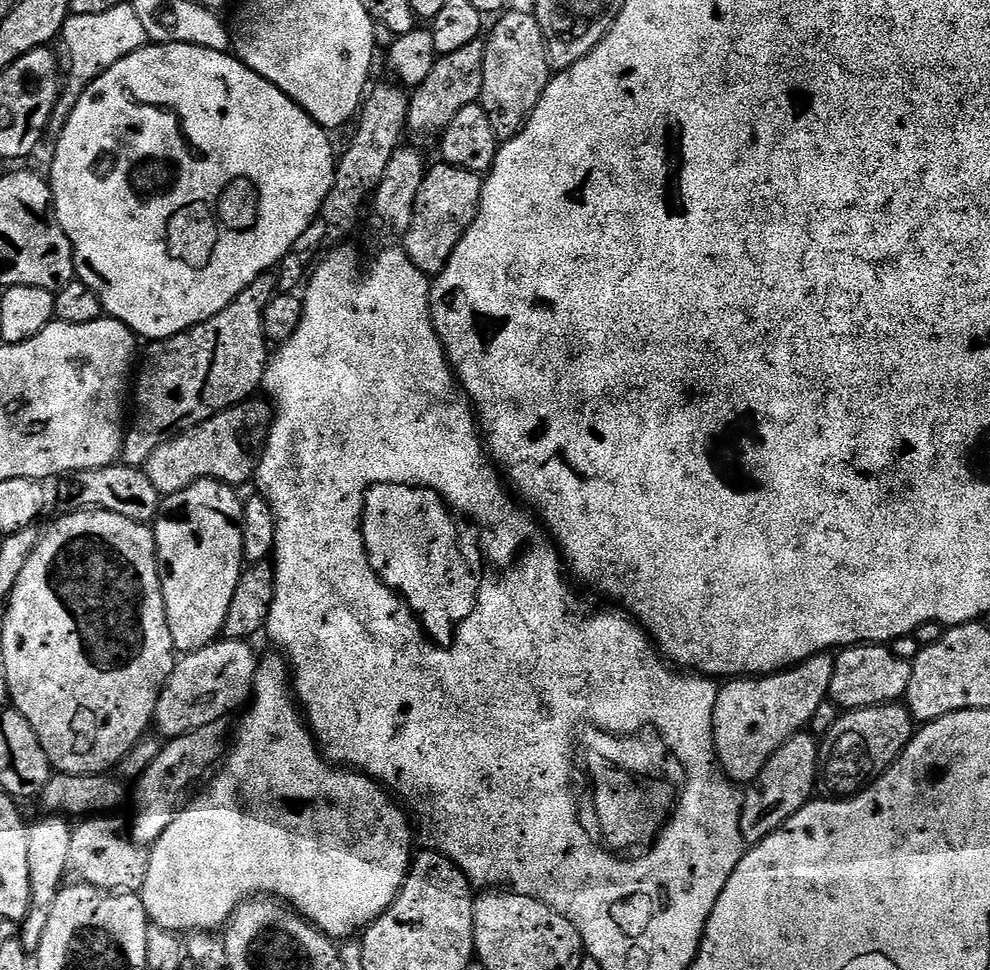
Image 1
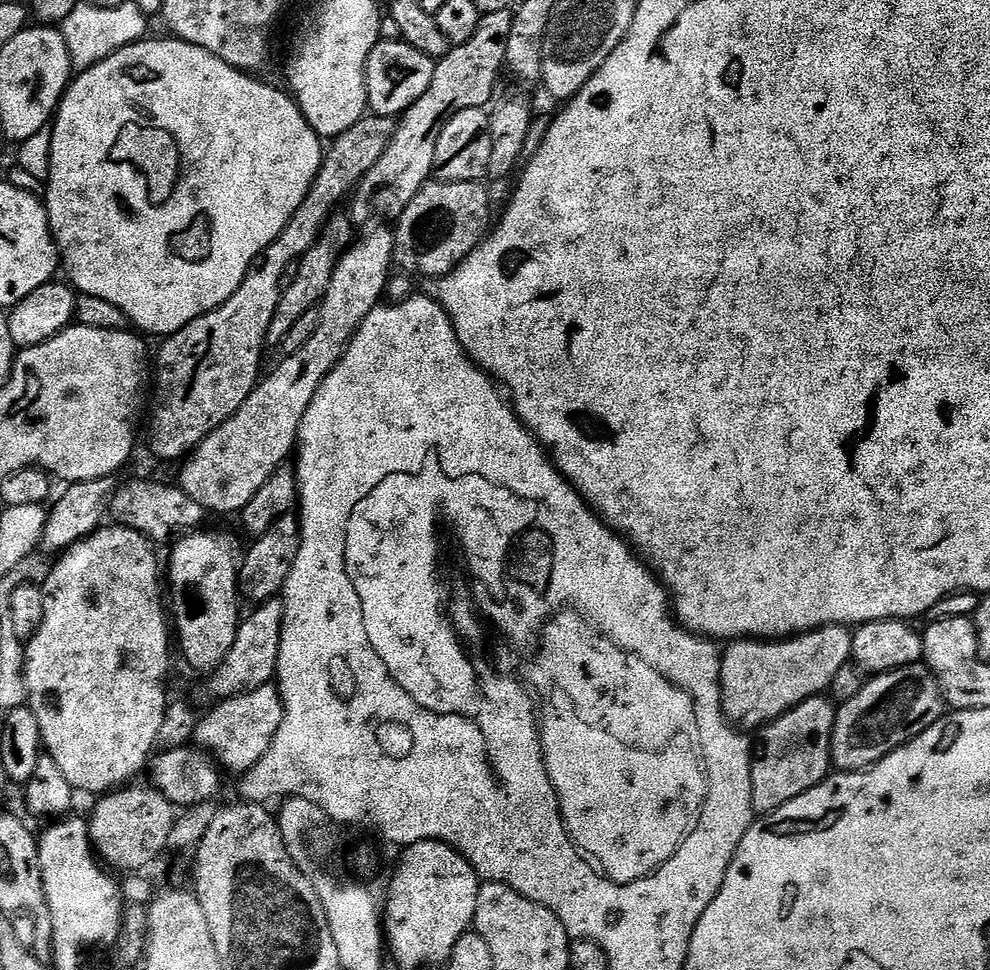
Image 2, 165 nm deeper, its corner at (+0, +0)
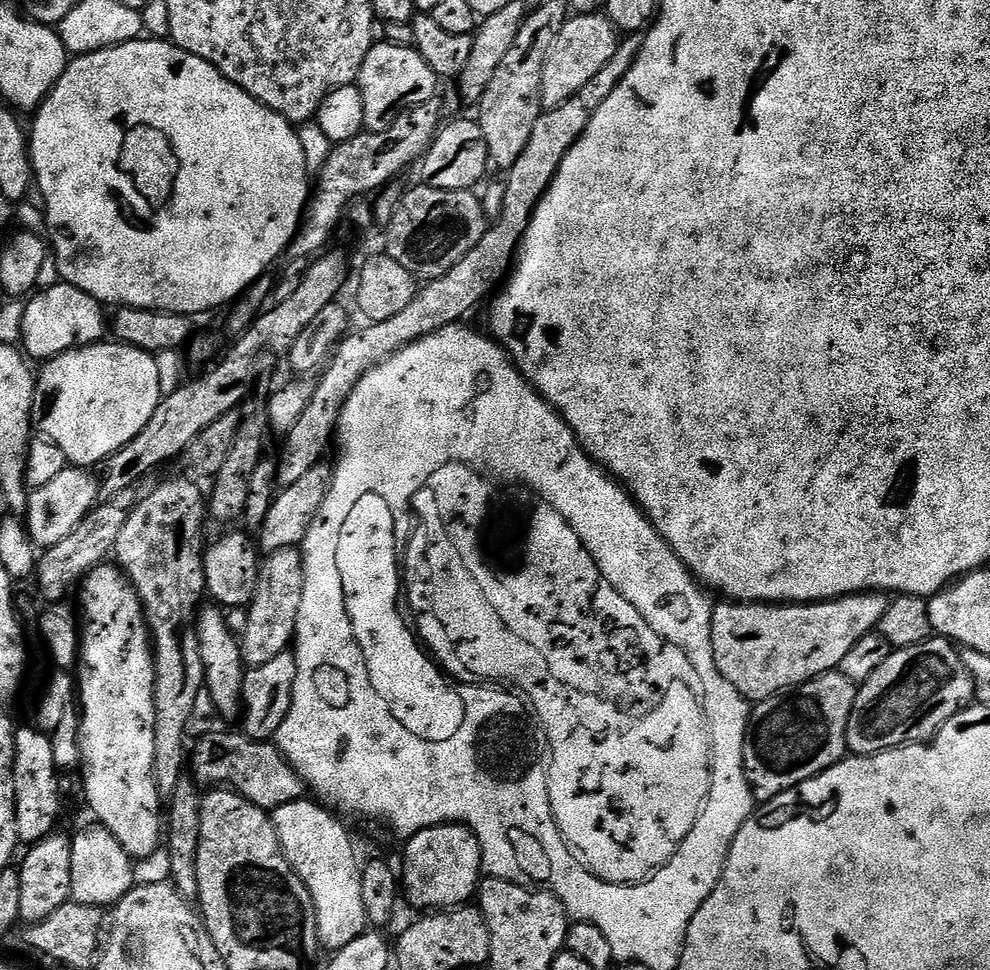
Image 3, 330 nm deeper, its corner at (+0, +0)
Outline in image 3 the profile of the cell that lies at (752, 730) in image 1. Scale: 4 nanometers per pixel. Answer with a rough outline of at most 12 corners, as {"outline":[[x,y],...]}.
{"outline":[[720,602],[714,662],[759,702],[839,669],[890,603]]}

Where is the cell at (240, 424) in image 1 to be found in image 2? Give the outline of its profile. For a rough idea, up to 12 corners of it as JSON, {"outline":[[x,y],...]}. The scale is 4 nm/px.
{"outline":[[396,238],[355,241],[314,338],[183,461],[205,513],[239,514],[293,455],[314,394],[385,299]]}

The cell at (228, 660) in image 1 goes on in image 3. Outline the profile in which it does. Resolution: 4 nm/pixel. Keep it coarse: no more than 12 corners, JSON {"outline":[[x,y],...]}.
{"outline":[[300,548],[263,557],[240,652],[248,668],[289,651],[303,585]]}

